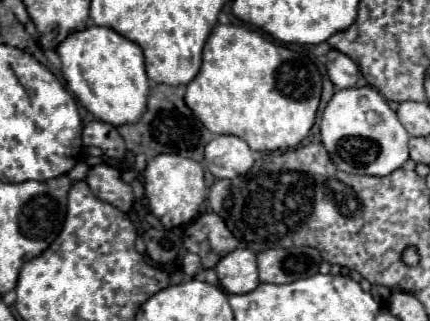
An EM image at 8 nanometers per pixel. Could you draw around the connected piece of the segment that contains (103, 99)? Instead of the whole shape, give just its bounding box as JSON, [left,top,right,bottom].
[57,25,149,127]

